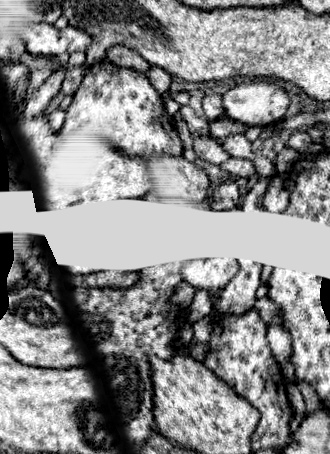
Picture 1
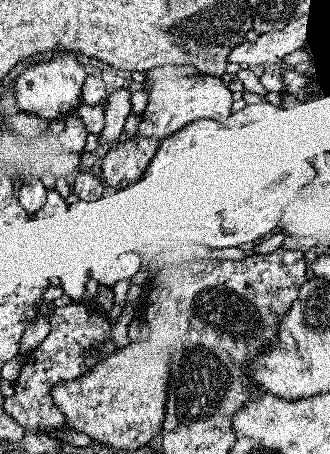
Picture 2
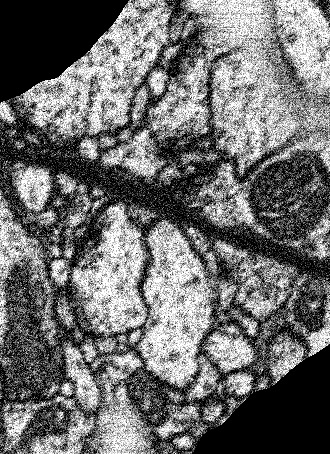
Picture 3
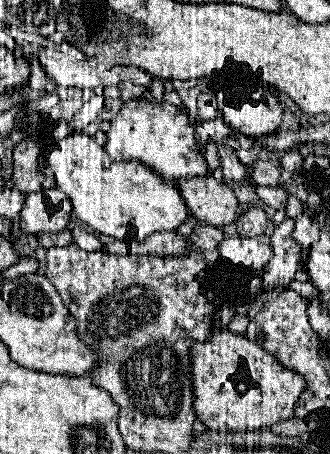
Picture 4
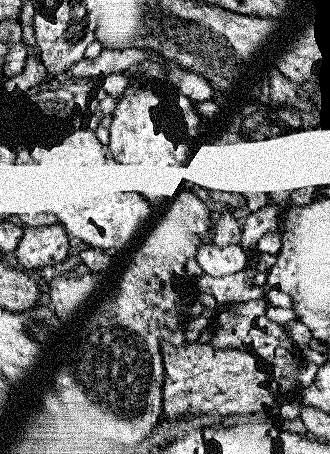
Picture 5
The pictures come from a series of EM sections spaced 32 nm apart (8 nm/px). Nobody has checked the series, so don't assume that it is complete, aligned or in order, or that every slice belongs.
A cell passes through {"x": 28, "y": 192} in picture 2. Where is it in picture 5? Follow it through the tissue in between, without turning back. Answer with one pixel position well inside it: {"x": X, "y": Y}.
{"x": 272, "y": 242}

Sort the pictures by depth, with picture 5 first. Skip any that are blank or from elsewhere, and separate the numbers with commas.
5, 3, 1, 4, 2

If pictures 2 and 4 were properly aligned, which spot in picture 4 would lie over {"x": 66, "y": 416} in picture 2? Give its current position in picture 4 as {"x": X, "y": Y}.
{"x": 288, "y": 409}

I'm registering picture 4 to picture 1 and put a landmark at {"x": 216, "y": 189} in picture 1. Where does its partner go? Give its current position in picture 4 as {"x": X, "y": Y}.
{"x": 246, "y": 216}

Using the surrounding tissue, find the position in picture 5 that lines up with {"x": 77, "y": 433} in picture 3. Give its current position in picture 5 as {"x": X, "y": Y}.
{"x": 52, "y": 46}

